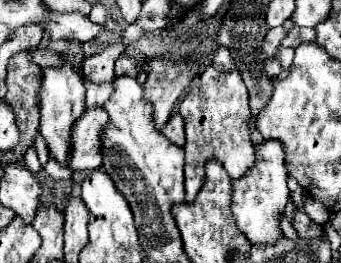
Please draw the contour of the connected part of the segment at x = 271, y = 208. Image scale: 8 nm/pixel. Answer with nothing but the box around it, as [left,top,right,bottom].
[232,140,290,244]

